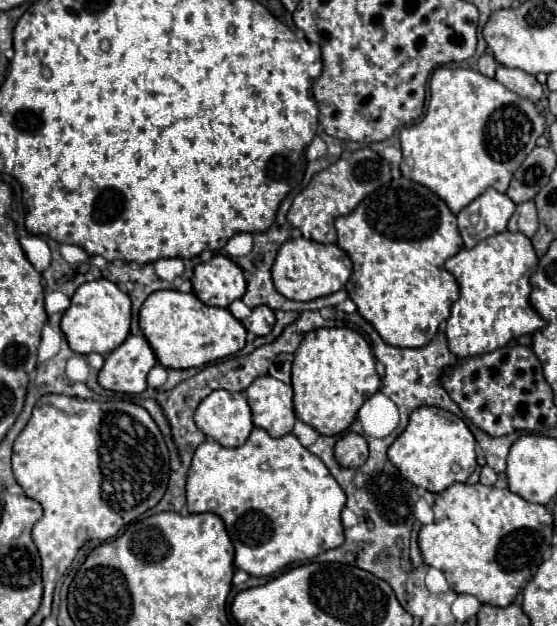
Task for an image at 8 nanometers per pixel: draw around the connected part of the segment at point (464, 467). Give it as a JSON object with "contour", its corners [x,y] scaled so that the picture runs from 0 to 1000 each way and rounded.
{"contour":[[[756,649],[738,661],[727,690],[698,712],[695,728],[731,770],[788,789],[817,770],[835,770],[856,748],[853,712],[849,690],[820,661],[785,649]]]}

